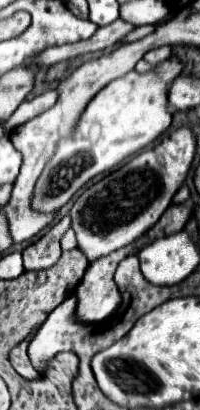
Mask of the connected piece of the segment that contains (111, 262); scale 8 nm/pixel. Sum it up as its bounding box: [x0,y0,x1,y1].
[77,245,135,323]

